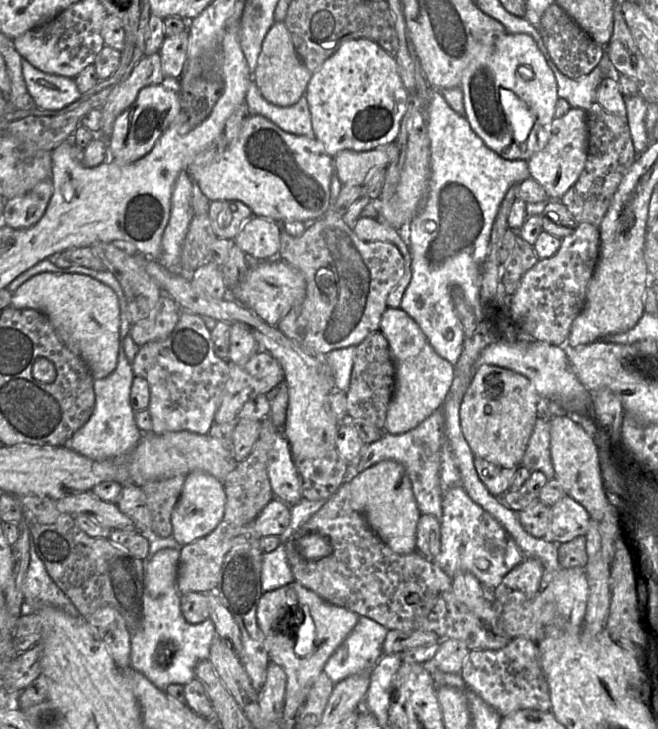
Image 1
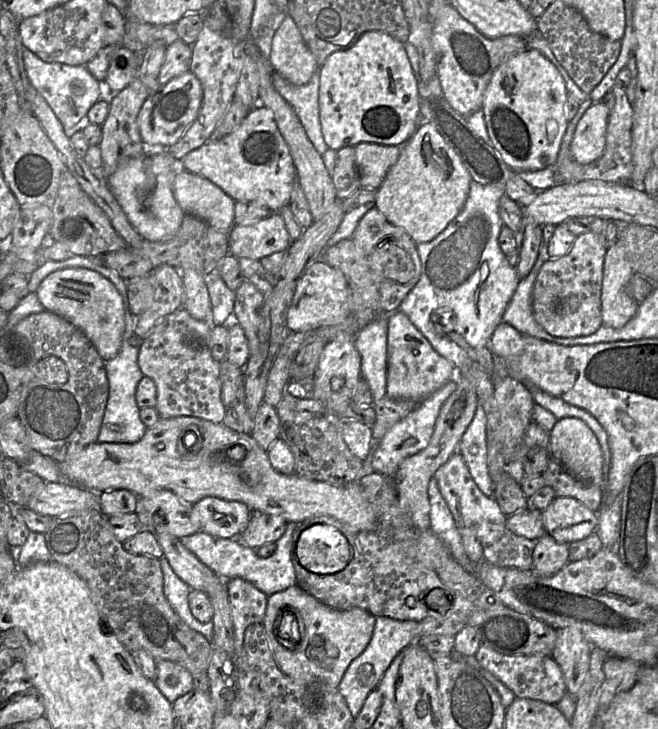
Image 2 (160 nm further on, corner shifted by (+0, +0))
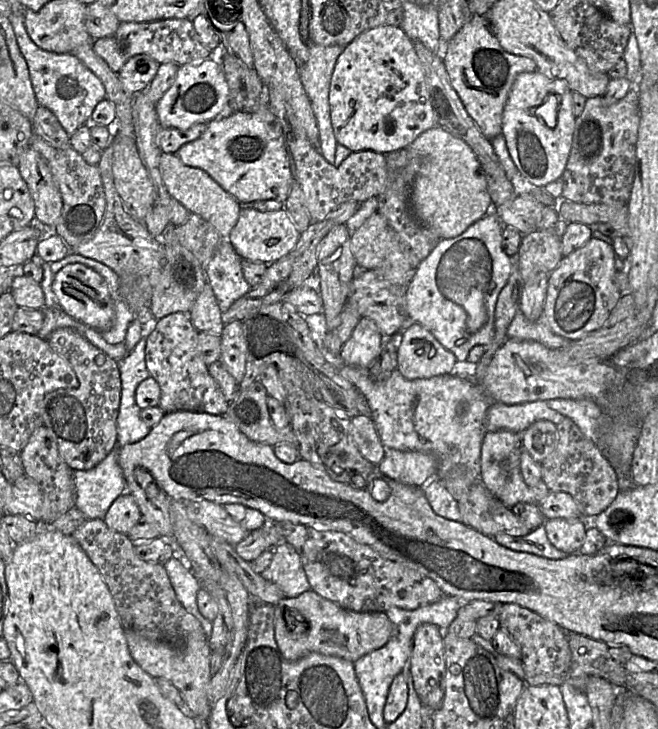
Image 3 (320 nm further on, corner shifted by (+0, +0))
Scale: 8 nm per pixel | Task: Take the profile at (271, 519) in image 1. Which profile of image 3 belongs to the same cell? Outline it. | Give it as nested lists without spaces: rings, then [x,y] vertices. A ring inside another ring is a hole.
[[[267,521],[261,528],[251,531],[243,540],[234,545],[235,552],[245,561],[254,561],[267,549],[273,549],[281,541],[274,522]]]

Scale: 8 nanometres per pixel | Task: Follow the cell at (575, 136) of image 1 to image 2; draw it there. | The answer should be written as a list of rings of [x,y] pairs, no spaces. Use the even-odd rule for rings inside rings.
[[[601,100],[593,102],[579,120],[570,146],[578,163],[589,164],[602,156],[609,116],[610,108]]]

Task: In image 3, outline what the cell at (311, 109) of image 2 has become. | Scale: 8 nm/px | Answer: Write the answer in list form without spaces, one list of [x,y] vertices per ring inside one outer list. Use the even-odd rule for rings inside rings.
[[[310,42],[309,56],[305,63],[298,66],[298,73],[304,91],[310,101],[311,109],[319,132],[319,150],[325,160],[334,164],[337,141],[335,139],[330,119],[329,88],[334,66],[339,55],[346,46],[321,46]]]

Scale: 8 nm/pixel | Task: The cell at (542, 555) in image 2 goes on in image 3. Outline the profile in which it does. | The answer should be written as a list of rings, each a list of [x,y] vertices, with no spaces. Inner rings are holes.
[[[554,518],[545,522],[545,530],[553,546],[573,554],[579,551],[585,540],[586,524],[581,520]]]

